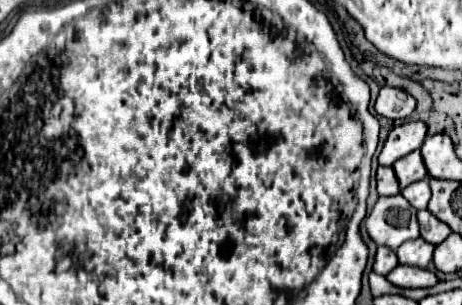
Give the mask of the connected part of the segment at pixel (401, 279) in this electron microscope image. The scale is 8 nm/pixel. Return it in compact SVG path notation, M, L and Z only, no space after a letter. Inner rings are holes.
M397 266L387 274L387 280L395 286L401 288L427 288L435 286L439 282L437 274L427 268L417 268L417 266Z

